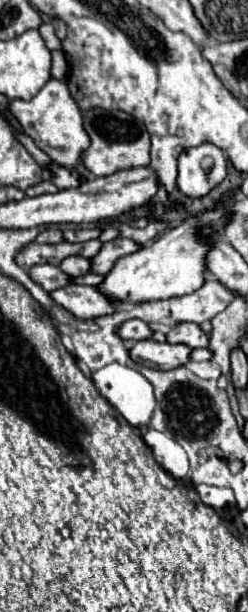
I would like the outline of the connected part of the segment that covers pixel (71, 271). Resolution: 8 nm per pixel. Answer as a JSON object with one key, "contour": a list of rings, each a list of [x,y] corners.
{"contour":[[[65,257],[61,263],[59,263],[59,269],[67,275],[83,275],[83,273],[89,273],[89,259],[81,259],[81,257]]]}

